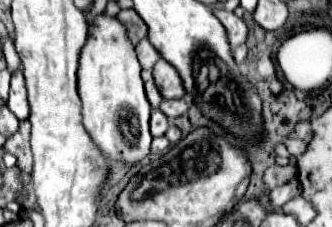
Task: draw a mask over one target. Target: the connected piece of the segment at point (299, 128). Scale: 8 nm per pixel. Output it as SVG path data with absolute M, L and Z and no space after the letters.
M298 122L296 128L290 132L290 138L298 138L298 140L304 140L304 142L310 142L312 132L310 132L308 122Z

